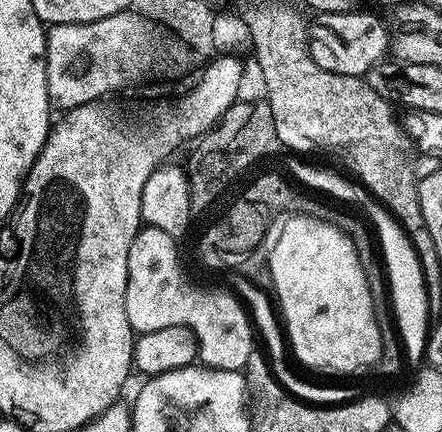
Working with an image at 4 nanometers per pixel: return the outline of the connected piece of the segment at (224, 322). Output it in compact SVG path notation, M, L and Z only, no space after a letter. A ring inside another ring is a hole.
M152 225L140 228L138 235L136 235L133 239L133 243L129 247L127 286L125 287L125 315L129 315L131 328L135 330L136 334L140 334L148 333L149 331L158 331L161 327L177 327L178 325L184 325L185 327L189 327L197 335L197 339L199 340L199 361L206 365L208 369L234 369L236 371L246 370L247 360L253 351L253 345L251 345L251 335L253 337L253 322L243 301L231 291L228 291L228 293L210 293L207 289L198 289L197 286L190 285L190 283L187 282L186 275L183 274L182 267L179 266L179 253L175 250L175 245L177 245L176 238L171 237L165 231L161 231Z

